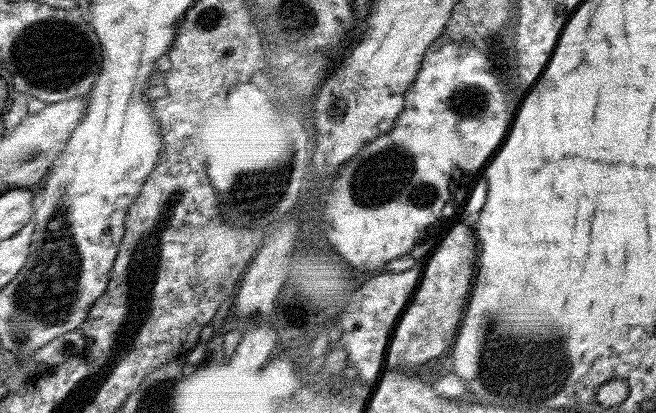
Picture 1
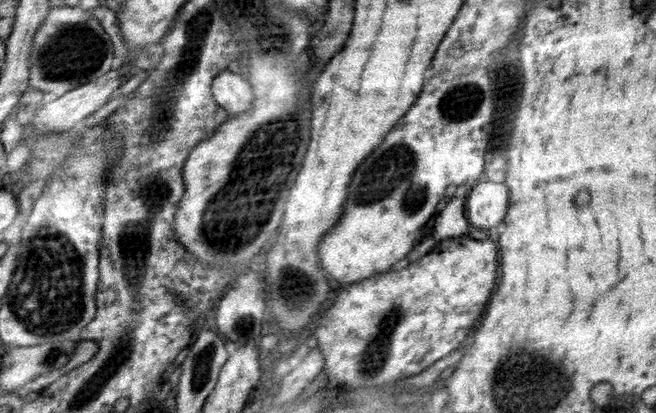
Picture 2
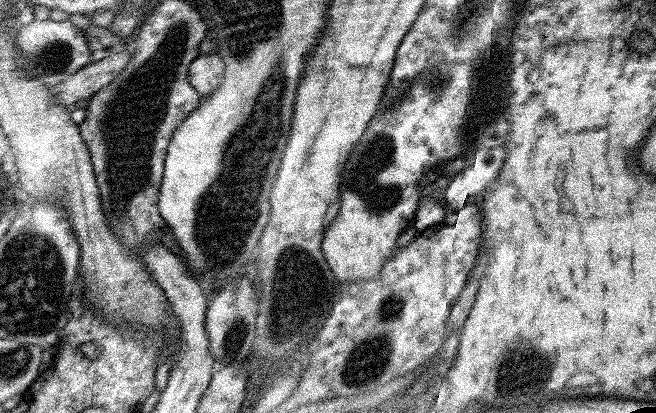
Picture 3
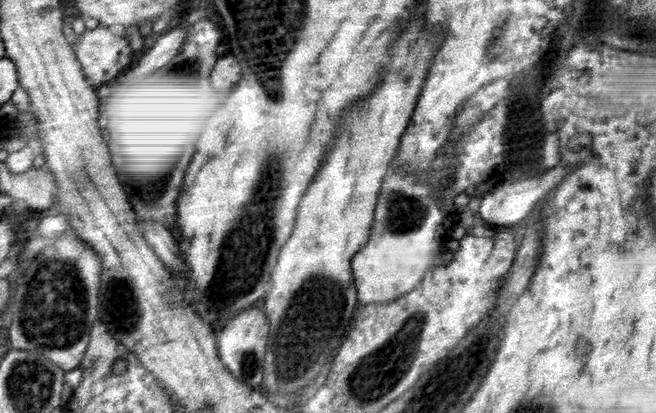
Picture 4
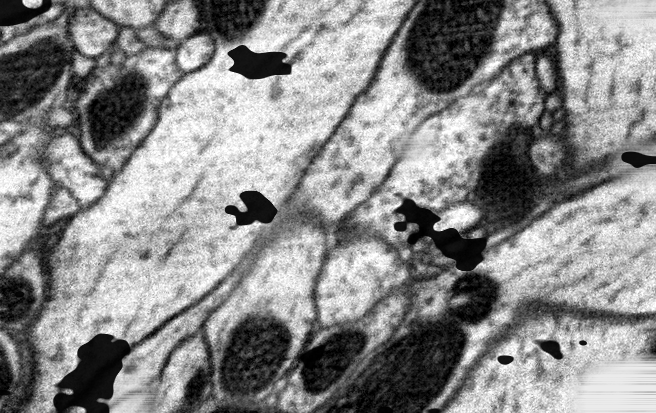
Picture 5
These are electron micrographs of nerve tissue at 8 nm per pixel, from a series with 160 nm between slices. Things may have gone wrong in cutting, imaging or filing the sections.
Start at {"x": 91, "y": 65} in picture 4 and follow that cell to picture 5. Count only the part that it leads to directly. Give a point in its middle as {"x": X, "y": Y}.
{"x": 92, "y": 33}

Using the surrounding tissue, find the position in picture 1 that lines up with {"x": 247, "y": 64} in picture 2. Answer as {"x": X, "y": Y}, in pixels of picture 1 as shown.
{"x": 258, "y": 67}

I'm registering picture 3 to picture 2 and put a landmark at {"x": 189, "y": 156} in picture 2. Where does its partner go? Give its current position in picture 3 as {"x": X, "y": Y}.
{"x": 172, "y": 149}

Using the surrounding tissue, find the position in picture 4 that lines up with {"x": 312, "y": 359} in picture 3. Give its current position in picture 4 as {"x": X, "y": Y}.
{"x": 327, "y": 365}

